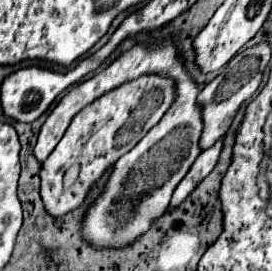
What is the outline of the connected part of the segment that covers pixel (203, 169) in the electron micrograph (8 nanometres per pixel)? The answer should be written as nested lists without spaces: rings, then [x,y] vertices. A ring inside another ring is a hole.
[[[225,136],[221,140],[217,140],[211,148],[201,152],[201,156],[197,156],[197,160],[193,162],[193,168],[187,172],[187,176],[177,186],[177,192],[173,194],[173,200],[171,200],[171,208],[181,204],[193,192],[193,188],[215,168],[219,154],[221,154],[221,148],[223,148],[223,140],[225,140]]]

